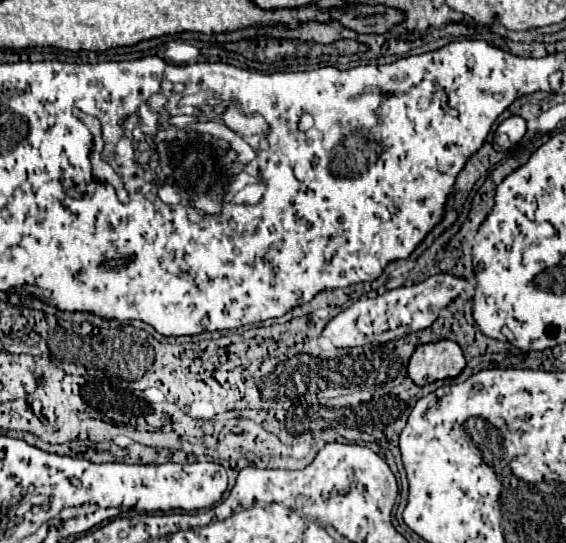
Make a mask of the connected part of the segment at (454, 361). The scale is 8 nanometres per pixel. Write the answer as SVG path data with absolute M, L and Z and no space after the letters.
M440 339L434 343L418 345L408 363L408 377L416 385L428 385L438 379L456 377L466 361L458 343Z

